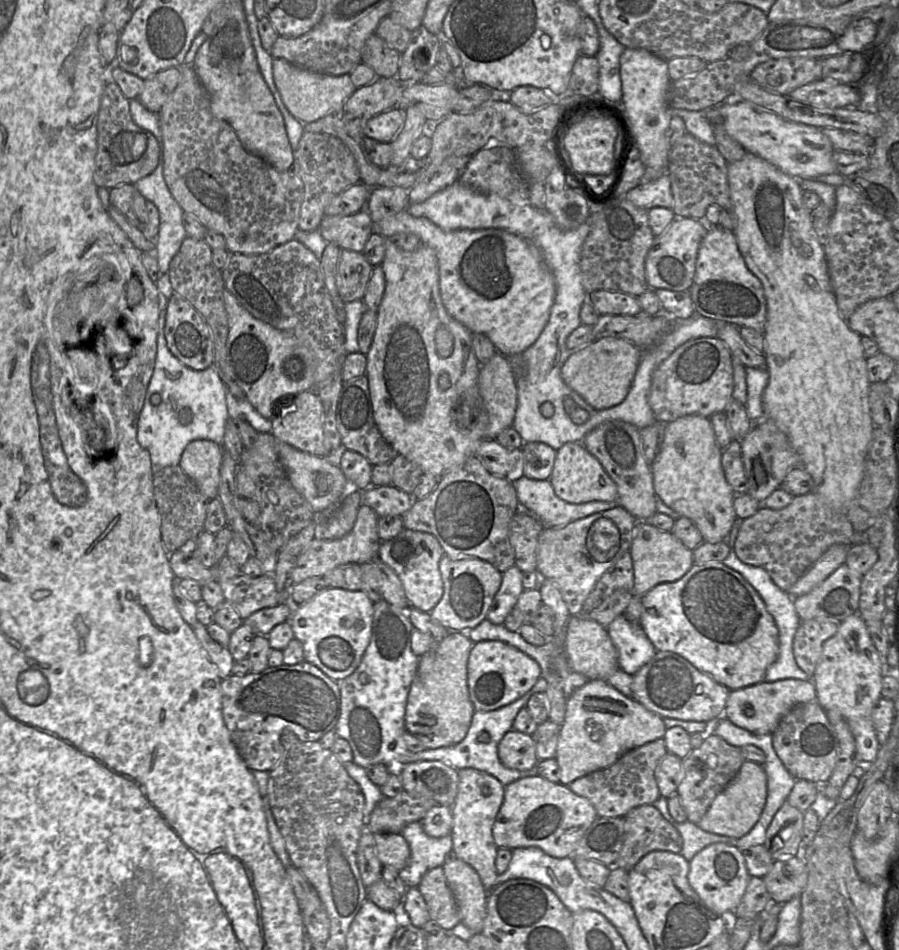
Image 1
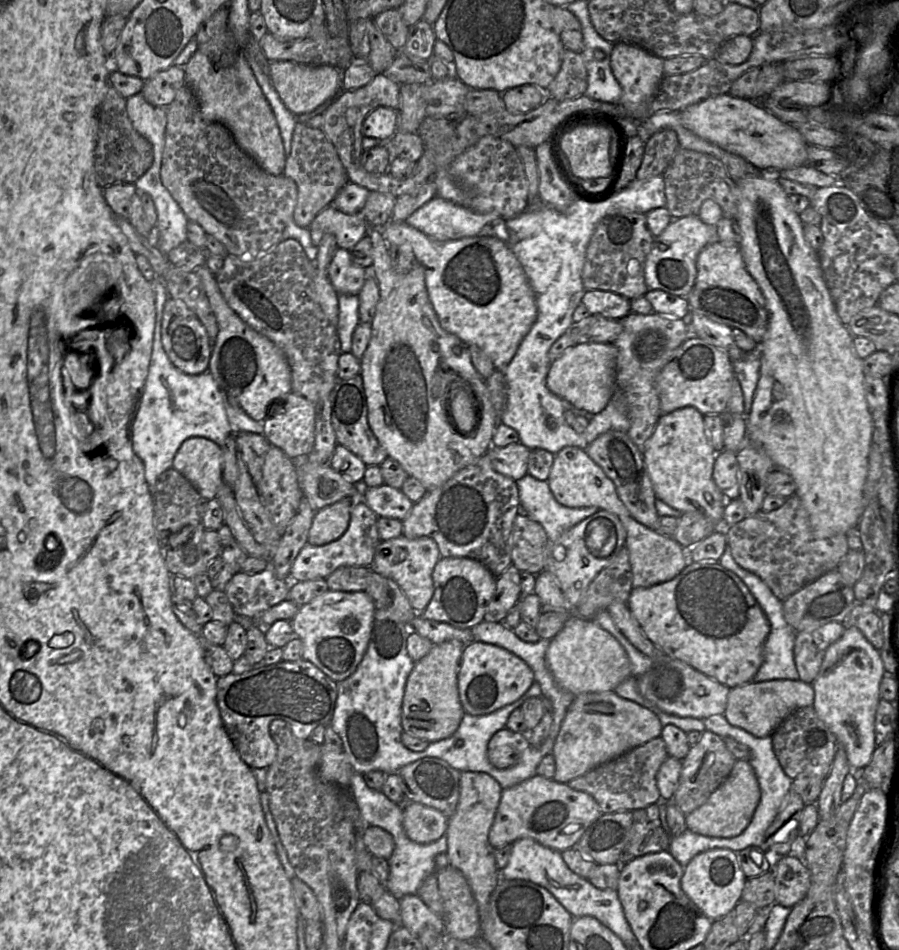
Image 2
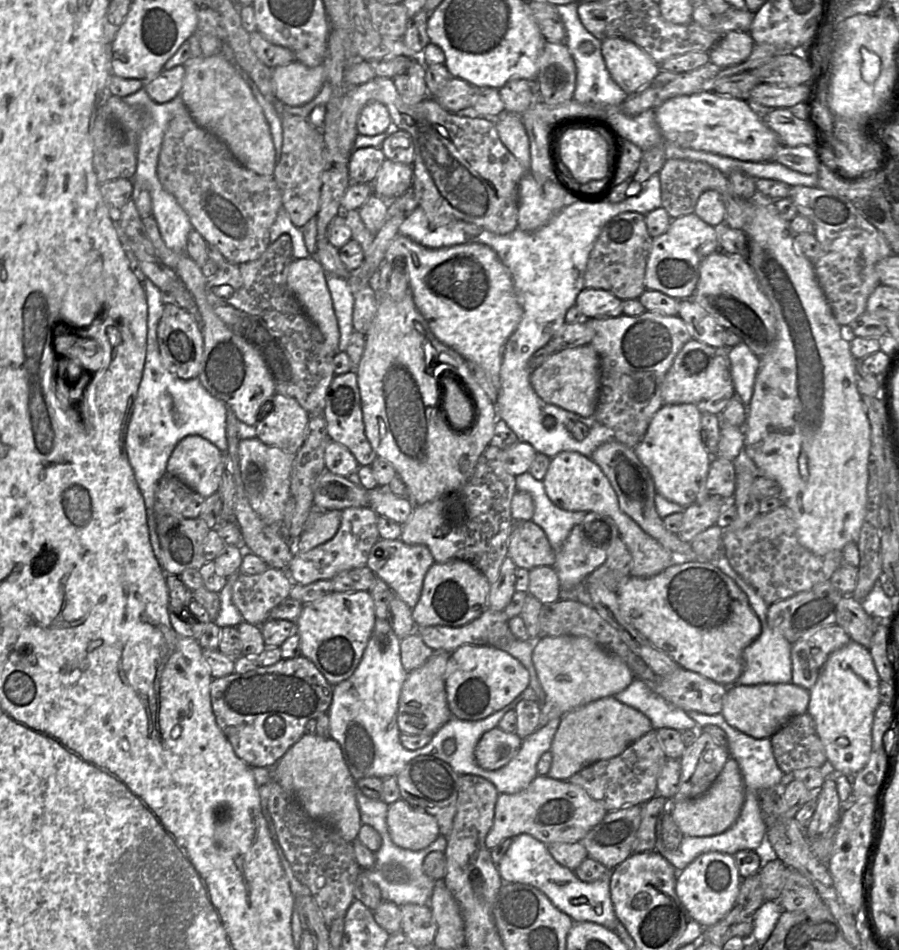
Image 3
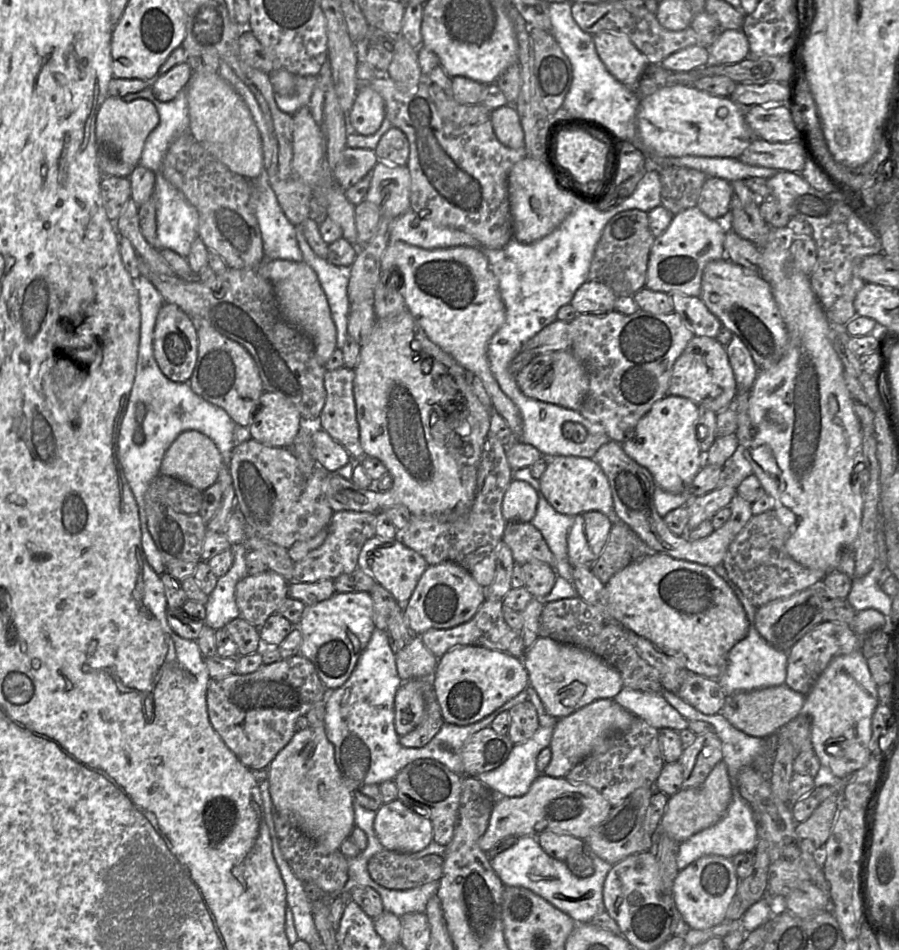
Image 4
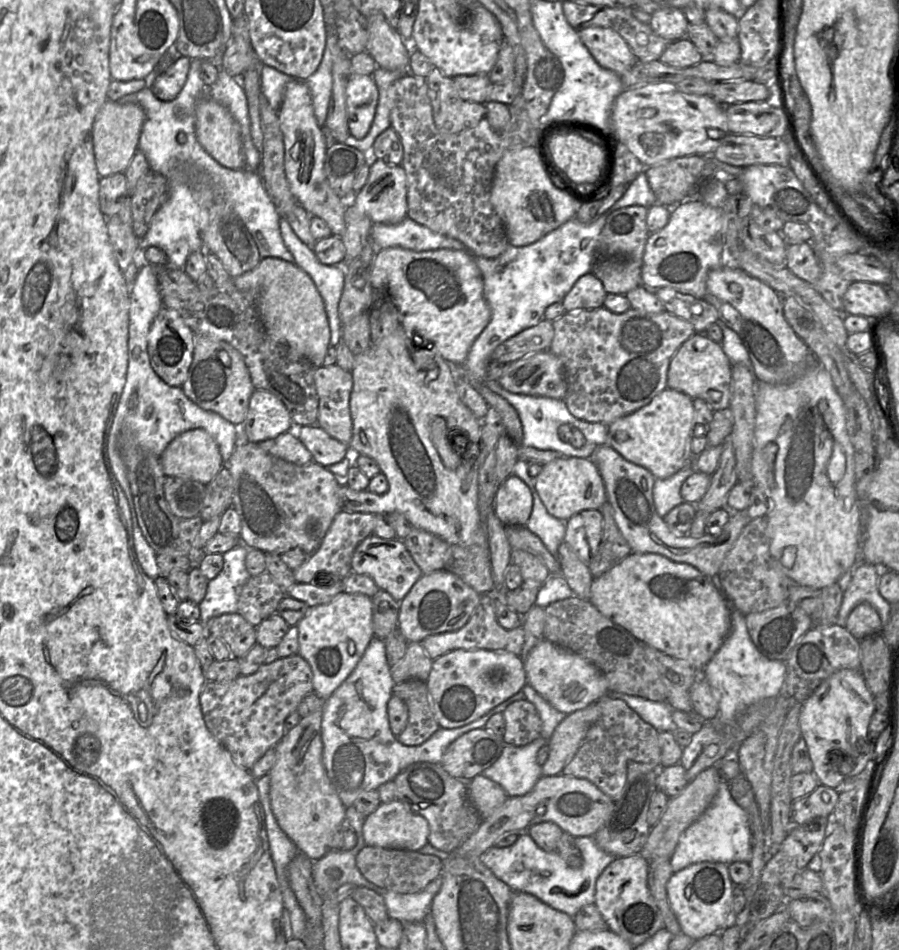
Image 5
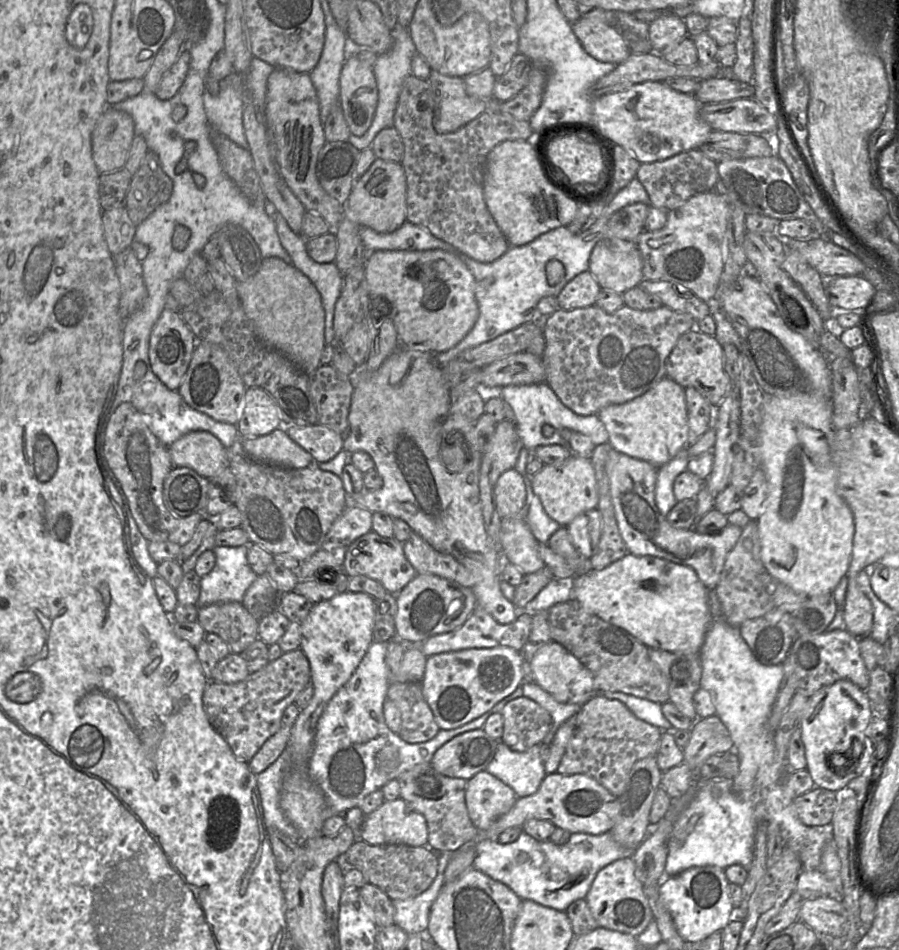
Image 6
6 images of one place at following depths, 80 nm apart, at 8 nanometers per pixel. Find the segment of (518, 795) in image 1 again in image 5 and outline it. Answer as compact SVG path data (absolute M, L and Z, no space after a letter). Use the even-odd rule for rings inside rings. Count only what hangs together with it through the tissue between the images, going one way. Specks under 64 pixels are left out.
M563 774L545 776L524 796L508 797L489 817L482 819L478 829L457 849L461 856L480 857L504 834L528 832L540 822L553 822L573 837L593 837L610 819L615 802L588 780Z

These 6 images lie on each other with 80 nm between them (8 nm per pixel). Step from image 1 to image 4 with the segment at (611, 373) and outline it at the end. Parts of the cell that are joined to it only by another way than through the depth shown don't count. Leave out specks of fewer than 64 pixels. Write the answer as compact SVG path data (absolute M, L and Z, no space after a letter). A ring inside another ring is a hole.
M570 350L547 352L535 356L517 375L521 392L538 401L579 412L589 389L585 367Z

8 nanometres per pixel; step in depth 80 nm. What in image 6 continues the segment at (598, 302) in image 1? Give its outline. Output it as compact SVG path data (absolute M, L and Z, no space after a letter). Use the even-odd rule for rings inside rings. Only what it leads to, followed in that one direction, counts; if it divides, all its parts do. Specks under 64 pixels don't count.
M590 271L570 280L556 297L560 309L573 310L595 305L602 288Z

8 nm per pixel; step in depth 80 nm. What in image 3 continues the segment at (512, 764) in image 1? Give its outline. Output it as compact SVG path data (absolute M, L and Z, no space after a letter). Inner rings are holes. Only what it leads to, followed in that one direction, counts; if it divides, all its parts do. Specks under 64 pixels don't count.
M498 727L487 731L478 741L474 756L477 764L488 771L507 765L519 752L523 739Z

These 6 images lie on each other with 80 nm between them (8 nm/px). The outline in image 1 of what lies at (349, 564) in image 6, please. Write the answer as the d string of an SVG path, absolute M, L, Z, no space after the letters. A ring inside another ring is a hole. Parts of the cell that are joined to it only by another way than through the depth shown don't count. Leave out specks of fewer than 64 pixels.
M404 528L393 539L381 543L377 558L399 577L408 606L430 613L443 596L443 581L439 571L439 562L443 555L443 549L435 536Z

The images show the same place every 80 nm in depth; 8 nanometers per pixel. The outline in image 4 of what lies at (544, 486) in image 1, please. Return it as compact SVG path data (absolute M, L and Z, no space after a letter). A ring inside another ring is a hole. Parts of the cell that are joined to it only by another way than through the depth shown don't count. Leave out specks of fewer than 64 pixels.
M530 468L513 471L513 480L527 482L535 490L538 503L536 513L530 522L541 532L553 553L557 575L571 582L573 567L568 560L567 537L575 517L560 514L549 504L541 492L539 481L531 476Z

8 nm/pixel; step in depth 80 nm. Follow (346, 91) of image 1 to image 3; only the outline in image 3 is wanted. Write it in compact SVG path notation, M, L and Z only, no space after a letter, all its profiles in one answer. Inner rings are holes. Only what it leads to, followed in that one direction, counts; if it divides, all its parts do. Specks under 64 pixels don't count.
M295 61L271 69L275 98L289 106L310 102L326 83L322 65L307 67Z

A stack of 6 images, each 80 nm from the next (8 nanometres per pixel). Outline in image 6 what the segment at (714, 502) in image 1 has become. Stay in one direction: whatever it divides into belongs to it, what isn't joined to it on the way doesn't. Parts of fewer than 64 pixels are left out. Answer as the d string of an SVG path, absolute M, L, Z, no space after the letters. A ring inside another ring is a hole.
M665 376L641 396L623 404L613 404L598 412L609 436L609 444L618 452L649 462L657 469L674 459L688 445L689 426L684 388Z

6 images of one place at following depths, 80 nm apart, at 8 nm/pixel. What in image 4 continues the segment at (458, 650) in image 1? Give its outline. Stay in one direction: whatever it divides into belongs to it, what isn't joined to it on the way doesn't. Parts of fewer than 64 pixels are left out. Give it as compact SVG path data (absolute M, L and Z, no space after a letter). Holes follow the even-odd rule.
M430 677L414 678L402 683L394 699L394 724L398 736L413 731L424 720L425 692Z

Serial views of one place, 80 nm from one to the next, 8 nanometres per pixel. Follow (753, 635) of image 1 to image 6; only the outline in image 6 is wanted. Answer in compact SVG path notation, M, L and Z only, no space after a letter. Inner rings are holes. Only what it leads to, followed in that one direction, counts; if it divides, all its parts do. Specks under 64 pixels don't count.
M627 553L601 570L588 569L571 579L573 598L584 609L620 627L648 648L700 653L712 622L709 590L695 570L655 556Z

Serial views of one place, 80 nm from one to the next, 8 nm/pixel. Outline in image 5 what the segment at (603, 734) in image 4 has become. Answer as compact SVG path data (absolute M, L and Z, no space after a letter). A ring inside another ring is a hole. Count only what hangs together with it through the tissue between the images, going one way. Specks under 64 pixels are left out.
M593 703L588 707L567 715L556 727L548 741L549 756L542 765L542 775L562 774L565 766L572 760L587 731L601 715L601 709Z

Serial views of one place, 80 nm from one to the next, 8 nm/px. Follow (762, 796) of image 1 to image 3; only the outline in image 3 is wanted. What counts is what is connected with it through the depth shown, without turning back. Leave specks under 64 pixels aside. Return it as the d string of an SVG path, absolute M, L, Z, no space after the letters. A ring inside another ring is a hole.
M729 758L708 791L693 799L671 801L667 807L684 836L712 836L723 833L737 820L745 800L745 786L737 762Z

